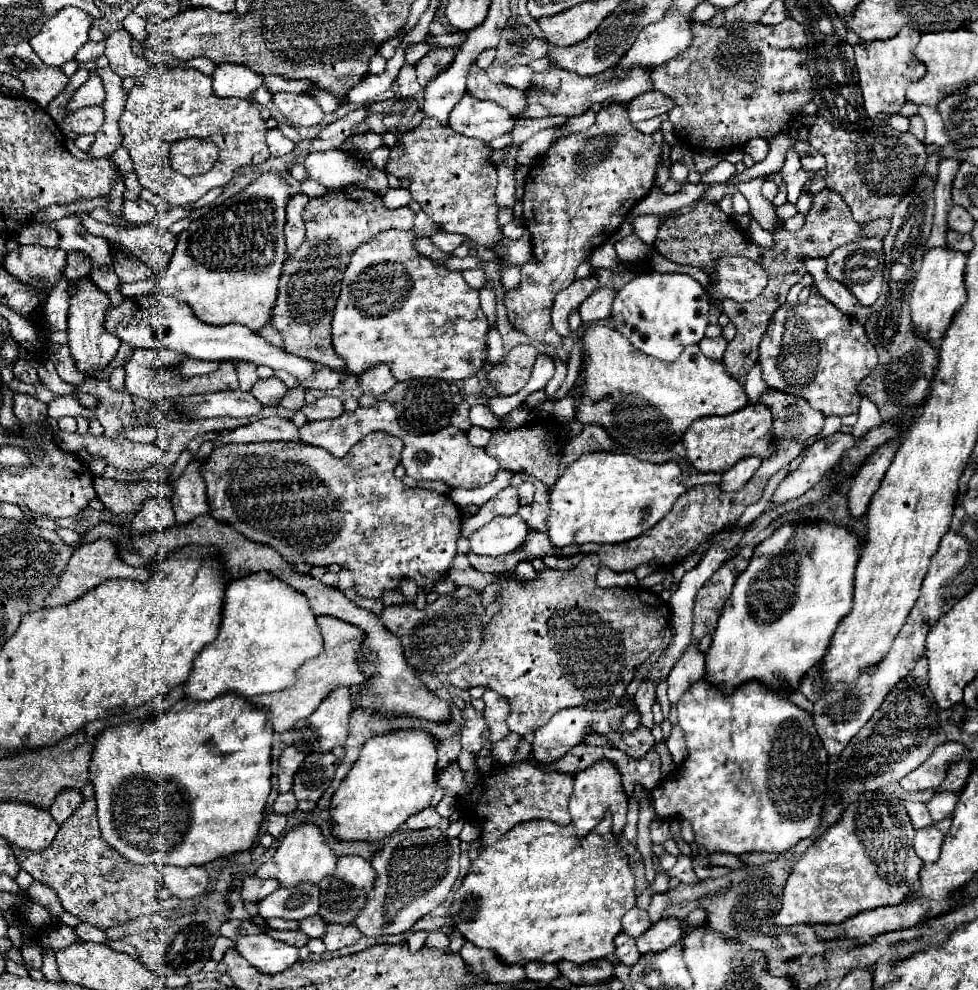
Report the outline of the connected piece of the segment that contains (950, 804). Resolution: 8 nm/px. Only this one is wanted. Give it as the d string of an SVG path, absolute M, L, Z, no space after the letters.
M936 792L926 806L930 810L932 820L940 822L940 820L944 820L946 816L950 816L954 812L956 802L958 802L958 794L954 794L954 792Z

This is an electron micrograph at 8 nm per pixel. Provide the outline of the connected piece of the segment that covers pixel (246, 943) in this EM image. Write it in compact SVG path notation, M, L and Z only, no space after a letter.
M266 934L256 936L242 936L236 942L236 952L248 960L256 970L264 974L278 974L284 972L288 966L292 966L298 960L298 948L274 940Z

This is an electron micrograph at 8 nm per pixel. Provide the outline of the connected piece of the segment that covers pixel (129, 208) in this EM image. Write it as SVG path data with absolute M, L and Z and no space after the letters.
M144 200L126 202L122 206L122 212L124 212L124 218L134 226L144 226L144 224L150 224L152 220L160 218L158 208L152 202L144 202Z

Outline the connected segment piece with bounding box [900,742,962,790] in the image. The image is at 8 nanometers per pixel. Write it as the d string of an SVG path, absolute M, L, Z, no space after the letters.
M948 742L936 748L936 752L916 770L912 770L908 776L904 776L900 780L900 786L904 790L926 790L926 788L938 788L940 782L946 776L946 770L952 762L956 762L960 758L962 746Z

